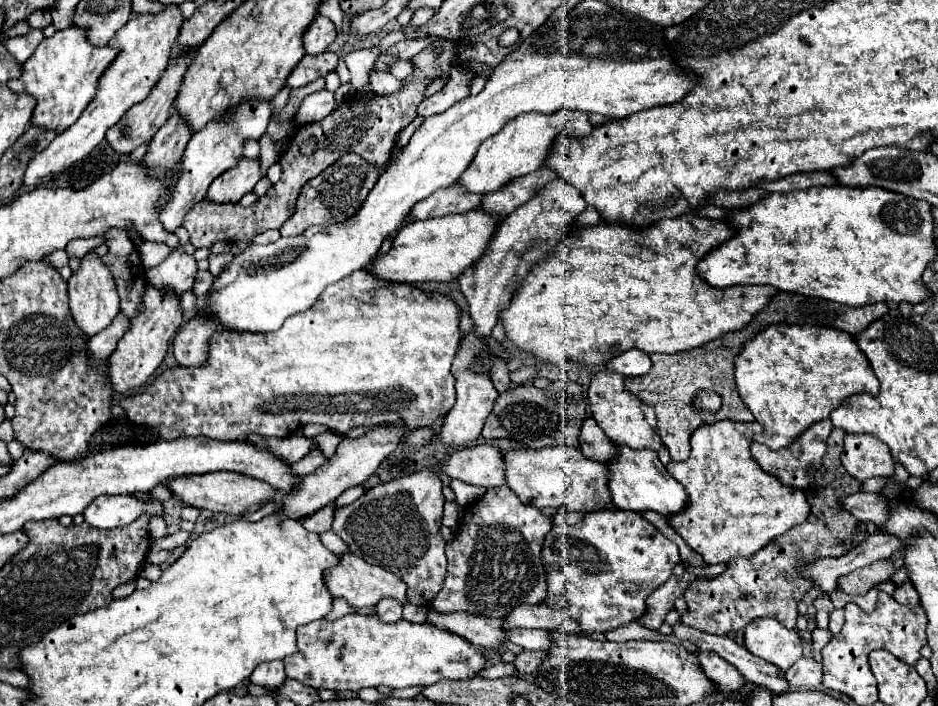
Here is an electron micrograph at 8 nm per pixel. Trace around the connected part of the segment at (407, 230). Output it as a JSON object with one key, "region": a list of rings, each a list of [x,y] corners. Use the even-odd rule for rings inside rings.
{"region":[[[479,208],[469,210],[465,214],[449,214],[449,216],[441,216],[441,218],[429,218],[429,220],[423,220],[423,222],[419,222],[419,220],[409,222],[393,238],[391,250],[385,252],[385,254],[379,252],[371,260],[367,272],[371,276],[375,276],[377,280],[385,282],[385,284],[419,284],[419,282],[449,282],[449,280],[455,280],[469,264],[473,264],[483,254],[489,238],[493,236],[493,232],[497,228],[497,224],[499,222],[495,222],[491,216],[487,216],[487,212],[481,212]]]}

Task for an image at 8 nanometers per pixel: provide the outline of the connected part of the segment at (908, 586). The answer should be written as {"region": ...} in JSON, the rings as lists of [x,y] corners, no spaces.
{"region":[[[911,582],[901,584],[901,586],[895,590],[893,598],[895,598],[897,602],[901,602],[901,604],[909,604],[909,606],[917,606],[917,604],[919,604],[919,594],[915,592],[915,586],[913,586]]]}

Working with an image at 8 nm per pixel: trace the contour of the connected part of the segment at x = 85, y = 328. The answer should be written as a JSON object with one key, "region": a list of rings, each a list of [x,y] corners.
{"region":[[[87,254],[83,258],[81,268],[71,274],[71,278],[67,280],[67,292],[69,292],[71,316],[85,338],[91,338],[103,328],[107,328],[111,320],[115,320],[115,316],[119,314],[119,296],[111,272],[107,270],[107,266],[103,266],[101,258],[95,254]]]}

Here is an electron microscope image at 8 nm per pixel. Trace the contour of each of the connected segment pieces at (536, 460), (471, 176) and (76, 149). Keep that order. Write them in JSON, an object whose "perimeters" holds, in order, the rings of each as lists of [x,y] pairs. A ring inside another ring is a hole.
{"perimeters":[[[[555,446],[555,448],[541,448],[541,450],[511,450],[511,452],[503,452],[503,458],[505,458],[505,470],[507,470],[507,486],[519,496],[519,500],[523,502],[523,504],[531,504],[531,506],[535,506],[535,508],[545,508],[545,506],[551,506],[551,508],[561,508],[561,506],[565,506],[567,510],[573,510],[573,512],[581,512],[581,514],[587,514],[587,512],[593,512],[593,510],[605,510],[605,508],[609,508],[609,504],[611,504],[611,492],[609,492],[609,488],[607,488],[607,472],[609,472],[609,468],[605,466],[605,464],[599,464],[599,462],[595,462],[595,460],[587,460],[579,450],[575,450],[575,448],[569,448],[569,446]]],[[[559,110],[555,114],[523,114],[511,120],[503,126],[501,132],[487,138],[479,152],[475,154],[473,164],[463,172],[463,176],[457,180],[459,186],[467,188],[467,192],[475,194],[487,194],[497,192],[503,188],[503,184],[509,184],[511,180],[517,180],[517,176],[525,176],[529,172],[535,172],[541,168],[543,160],[547,158],[549,148],[553,146],[557,134],[571,134],[575,138],[583,138],[591,134],[593,126],[587,120],[587,112],[575,112],[575,110]]],[[[167,6],[161,14],[143,14],[143,16],[133,16],[109,42],[109,46],[115,46],[119,50],[117,58],[109,64],[107,72],[99,78],[99,92],[95,94],[95,100],[87,104],[83,110],[83,116],[61,132],[43,152],[39,152],[27,166],[25,172],[25,186],[37,188],[41,184],[51,182],[55,176],[65,172],[71,164],[77,160],[85,158],[97,144],[103,142],[105,132],[121,120],[121,116],[135,104],[139,104],[149,90],[155,86],[159,80],[161,72],[165,70],[169,56],[171,56],[171,46],[179,34],[179,28],[183,24],[181,12],[177,6]]]]}

